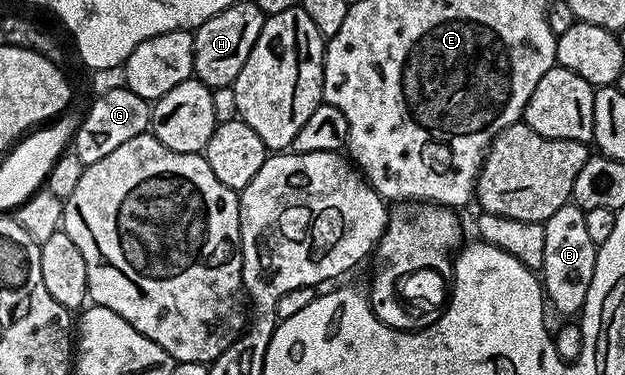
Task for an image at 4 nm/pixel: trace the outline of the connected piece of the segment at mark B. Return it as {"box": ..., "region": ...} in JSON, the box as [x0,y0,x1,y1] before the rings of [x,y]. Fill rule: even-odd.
{"box":[539,203,598,314],"region":[[[569,203],[558,207],[558,211],[554,211],[554,215],[550,215],[550,219],[546,219],[542,224],[546,240],[539,272],[542,274],[542,289],[546,294],[547,304],[551,308],[553,305],[560,313],[579,314],[586,303],[586,291],[590,291],[590,279],[594,279],[598,248],[588,234],[586,212]]]}

